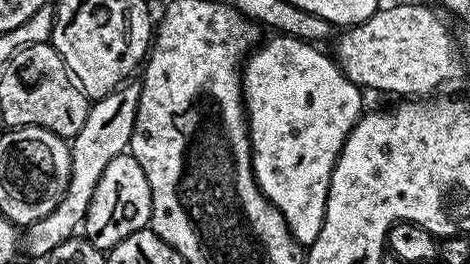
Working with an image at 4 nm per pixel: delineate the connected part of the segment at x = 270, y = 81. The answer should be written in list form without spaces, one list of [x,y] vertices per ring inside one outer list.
[[[290,35],[269,38],[243,63],[253,176],[263,194],[283,213],[293,240],[308,245],[323,229],[331,173],[351,129],[363,114],[363,91],[341,72],[332,54],[321,52],[320,46]]]

